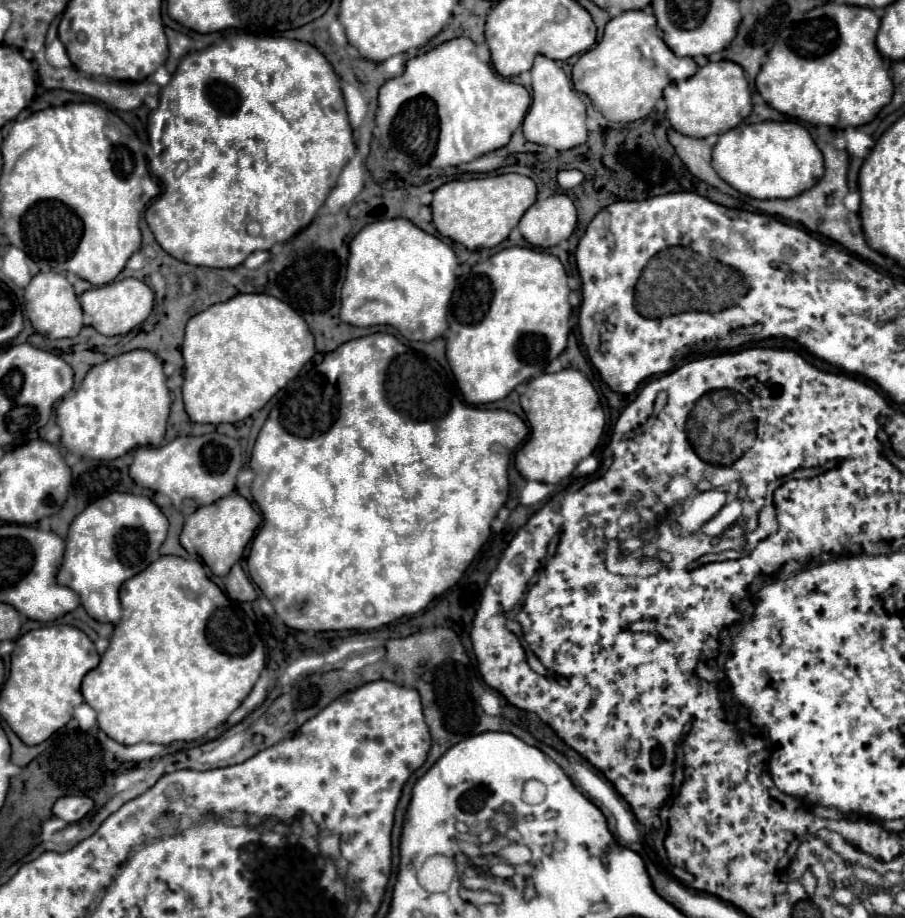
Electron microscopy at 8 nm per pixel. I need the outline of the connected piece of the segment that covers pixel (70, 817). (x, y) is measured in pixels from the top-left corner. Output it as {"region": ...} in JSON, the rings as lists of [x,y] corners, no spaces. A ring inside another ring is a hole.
{"region":[[[61,797],[55,801],[53,805],[53,815],[67,821],[67,823],[77,823],[79,819],[83,819],[89,811],[93,809],[93,801],[89,797]]]}

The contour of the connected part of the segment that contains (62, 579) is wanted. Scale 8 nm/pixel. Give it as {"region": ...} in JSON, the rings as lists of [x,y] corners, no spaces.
{"region":[[[111,493],[97,499],[79,513],[69,527],[65,559],[57,583],[73,589],[93,619],[101,623],[117,623],[121,619],[119,587],[161,557],[159,547],[165,541],[167,527],[169,523],[165,515],[149,497]]]}

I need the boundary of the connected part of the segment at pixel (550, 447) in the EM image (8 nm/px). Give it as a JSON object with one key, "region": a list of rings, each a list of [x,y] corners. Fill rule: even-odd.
{"region":[[[563,369],[559,373],[543,373],[539,377],[533,377],[527,383],[527,391],[521,395],[521,407],[527,415],[529,427],[531,427],[531,437],[527,443],[515,453],[515,467],[525,479],[541,481],[541,483],[559,483],[561,479],[569,477],[577,463],[593,453],[593,449],[599,443],[599,437],[605,427],[605,415],[599,405],[599,395],[589,383],[589,379],[577,371],[577,369]]]}

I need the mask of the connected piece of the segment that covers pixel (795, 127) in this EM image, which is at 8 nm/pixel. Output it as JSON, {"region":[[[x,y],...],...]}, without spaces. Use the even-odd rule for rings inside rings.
{"region":[[[765,121],[765,123],[741,123],[739,127],[719,135],[719,141],[713,147],[713,167],[717,175],[729,183],[739,193],[753,199],[789,199],[791,195],[799,195],[823,175],[823,155],[815,147],[815,141],[807,133],[805,127],[793,121]]]}

